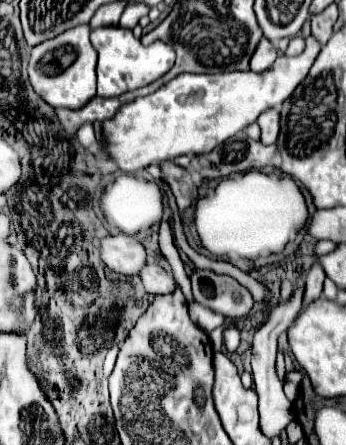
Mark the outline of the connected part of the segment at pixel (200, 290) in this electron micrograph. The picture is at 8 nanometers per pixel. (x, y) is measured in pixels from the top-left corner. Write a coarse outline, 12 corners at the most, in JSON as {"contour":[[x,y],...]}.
{"contour":[[191,276],[193,298],[229,318],[243,318],[253,296],[231,276]]}

